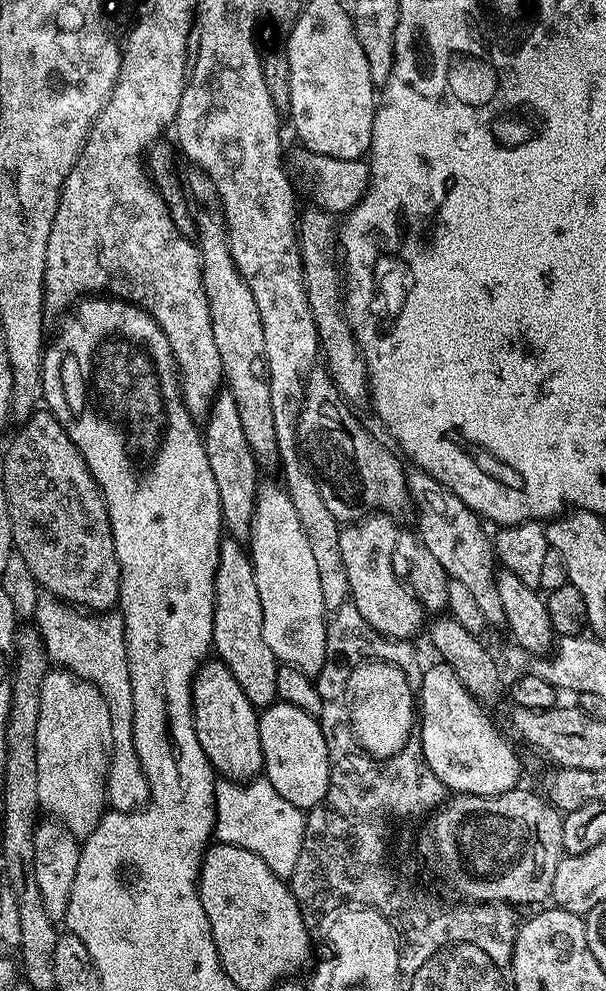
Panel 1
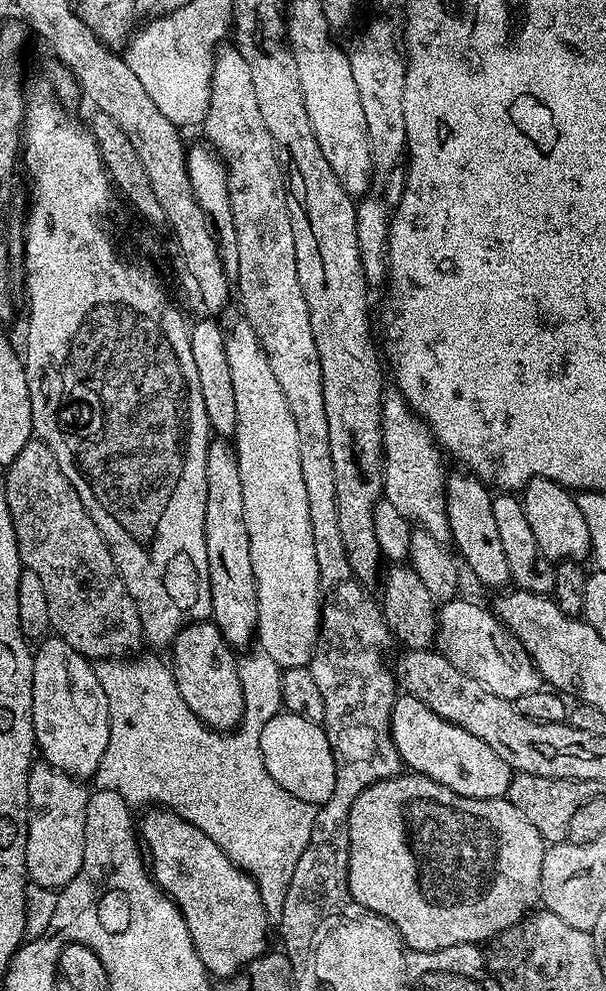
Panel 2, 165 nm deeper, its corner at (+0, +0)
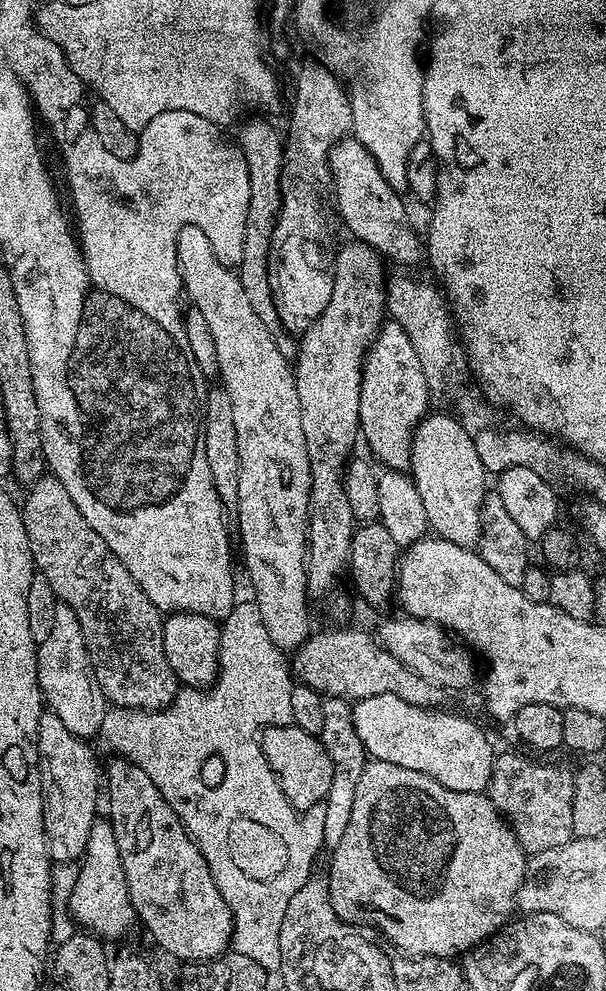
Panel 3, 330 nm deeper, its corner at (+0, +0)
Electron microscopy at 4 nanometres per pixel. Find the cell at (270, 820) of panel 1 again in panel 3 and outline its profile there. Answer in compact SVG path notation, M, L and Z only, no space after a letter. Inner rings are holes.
M238 602L230 610L230 614L220 624L220 669L214 681L209 687L190 688L181 687L177 691L176 697L172 699L167 708L149 710L147 708L118 708L109 707L104 713L104 721L98 733L99 739L104 739L104 744L108 748L113 748L117 757L134 762L138 770L142 770L150 777L150 782L158 786L162 798L178 814L178 818L184 823L184 829L189 832L196 845L202 850L206 858L206 866L210 866L210 874L222 894L228 909L232 911L232 942L231 951L238 954L246 954L253 962L258 962L265 972L269 974L279 973L282 962L282 946L280 945L280 931L282 930L282 918L286 918L286 906L290 906L290 898L306 886L306 882L313 879L312 867L316 864L316 855L320 852L320 847L326 844L324 831L326 830L326 806L324 803L310 806L304 812L298 812L282 794L282 786L278 786L276 775L270 770L266 762L266 754L262 750L261 736L265 728L274 726L286 726L292 723L294 713L290 710L290 690L294 683L293 673L290 671L289 661L284 660L285 653L277 646L270 634L266 634L266 622L262 622L262 614L256 609L255 603Z

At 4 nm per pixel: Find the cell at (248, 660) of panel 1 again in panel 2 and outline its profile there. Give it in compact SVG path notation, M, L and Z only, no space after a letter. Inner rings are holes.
M228 438L209 439L206 450L206 562L210 570L211 619L233 646L253 643L257 635L258 590L254 582L254 566L250 562L250 534L246 530L246 514L242 506L242 477L238 475L238 458L233 441Z

